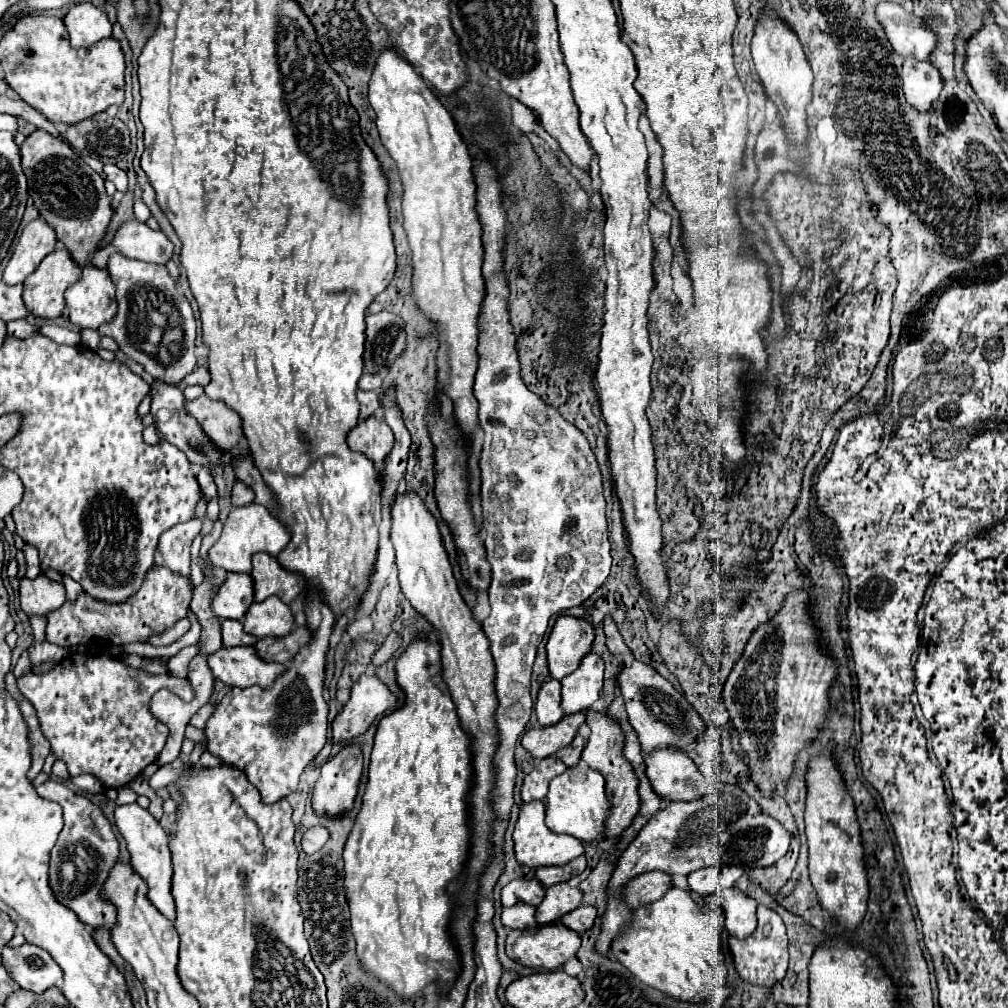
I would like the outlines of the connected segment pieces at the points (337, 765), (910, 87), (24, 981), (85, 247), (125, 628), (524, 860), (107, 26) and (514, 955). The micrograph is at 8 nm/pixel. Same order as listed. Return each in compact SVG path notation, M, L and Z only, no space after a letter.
M357 743L343 747L323 767L313 787L313 809L321 815L339 815L353 807L363 773L363 753Z
M907 57L901 79L907 103L919 113L929 113L943 89L939 71L929 61L911 61L911 57Z
M23 943L21 947L5 947L1 951L3 967L7 967L9 975L23 987L35 993L41 993L49 987L61 985L61 969L47 957L45 949L37 945Z
M43 129L33 131L23 141L21 167L39 215L57 233L57 239L65 243L73 259L81 267L89 265L113 215L109 197L105 193L105 183L99 173L95 173L63 139L57 139Z
M153 567L139 593L131 597L131 601L125 601L123 605L103 605L95 601L93 597L87 597L87 593L81 593L75 603L65 603L55 613L47 615L47 641L61 645L61 647L73 647L73 645L89 645L93 639L97 643L111 643L113 645L125 645L125 643L143 643L153 635L159 635L167 629L171 629L179 619L185 617L189 603L191 603L191 587L193 583L183 577L175 577L169 573L169 569Z
M531 801L531 803L523 803L519 819L515 823L515 831L513 831L513 841L515 841L515 857L521 865L527 867L545 867L545 865L565 865L571 859L583 855L583 845L579 839L571 837L571 835L559 835L553 833L547 825L545 825L545 803L543 801Z
M91 3L71 5L65 15L65 27L73 47L89 47L105 37L111 37L111 23L107 13Z
M561 923L539 925L527 931L509 931L505 947L507 955L523 967L553 971L567 959L575 957L581 939L575 931Z

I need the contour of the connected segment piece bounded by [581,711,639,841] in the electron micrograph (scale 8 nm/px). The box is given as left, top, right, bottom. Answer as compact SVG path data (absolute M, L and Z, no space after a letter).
M589 713L587 715L587 725L591 727L591 737L587 741L587 747L583 749L581 759L591 767L597 769L605 781L607 781L607 799L611 803L609 815L603 823L603 839L605 841L617 841L621 837L621 833L631 825L633 817L639 811L639 793L637 793L637 777L633 775L633 767L629 765L629 761L623 757L623 733L619 729L619 725L607 715L607 713Z

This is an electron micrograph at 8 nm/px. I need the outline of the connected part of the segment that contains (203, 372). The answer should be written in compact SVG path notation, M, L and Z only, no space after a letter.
M197 367L191 375L183 379L183 385L207 385L210 381L210 374L205 367Z

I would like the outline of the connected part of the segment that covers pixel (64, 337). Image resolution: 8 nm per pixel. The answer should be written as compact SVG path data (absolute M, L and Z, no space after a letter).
M43 325L41 327L41 333L45 337L49 337L51 341L55 341L55 343L73 345L73 347L77 347L79 345L79 339L81 339L77 331L71 331L67 327L59 327L59 325Z

